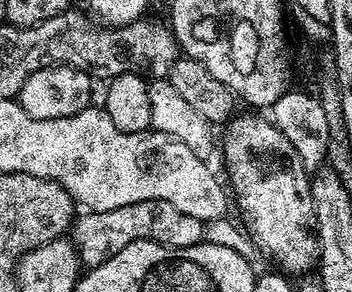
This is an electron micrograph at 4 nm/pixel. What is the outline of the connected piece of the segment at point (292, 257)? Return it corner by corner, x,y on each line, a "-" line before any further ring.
239,115
230,122
229,128
229,189
234,204
235,201
239,204
247,220
245,229
254,238
258,252
268,253
280,265
276,266
288,274
314,270
321,257
321,242
315,221
315,204
311,198
311,177
301,163
301,155
293,151
293,143
289,143
289,139
285,139
266,116

